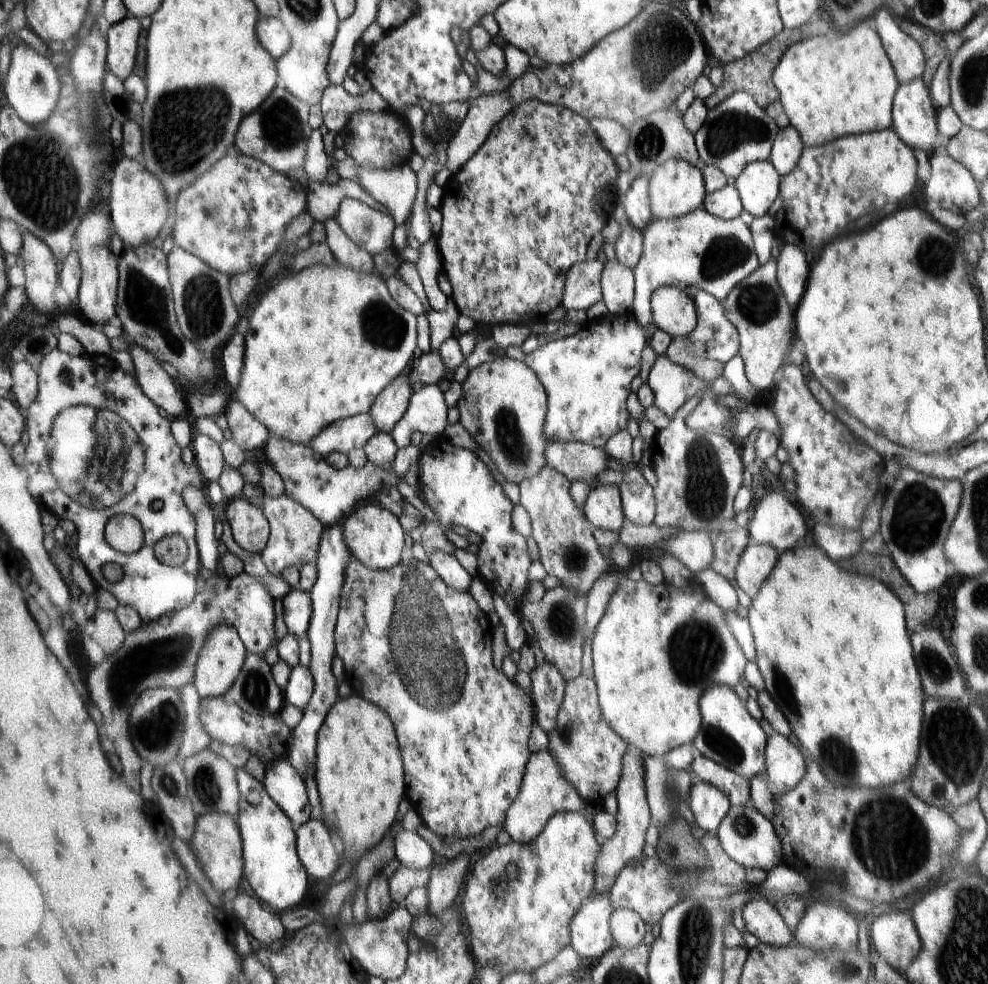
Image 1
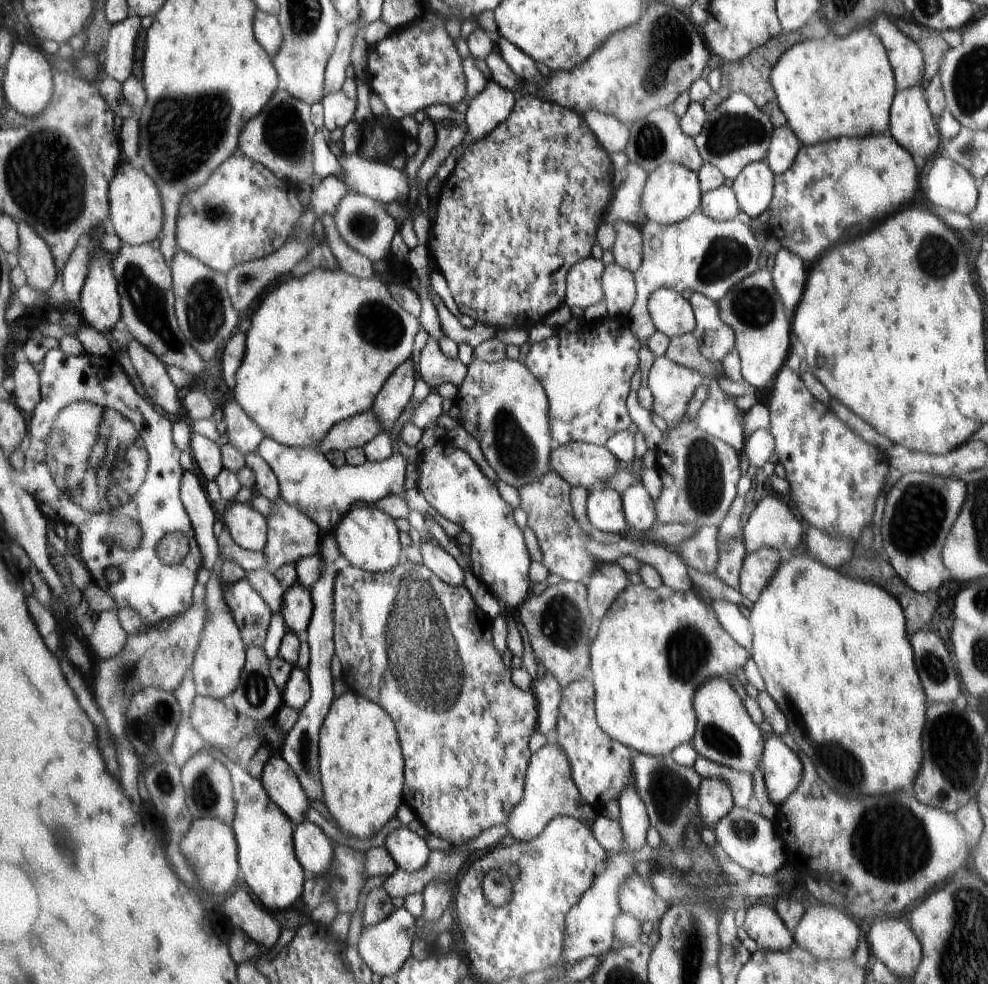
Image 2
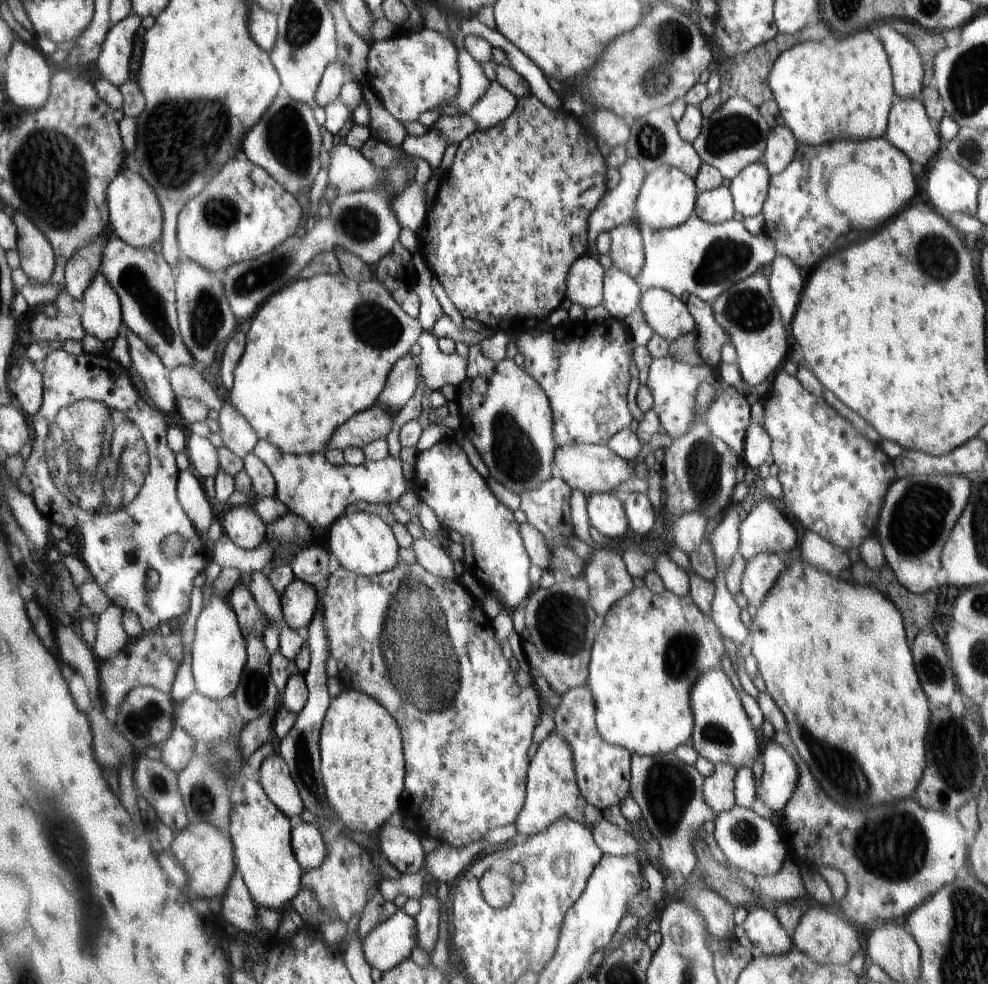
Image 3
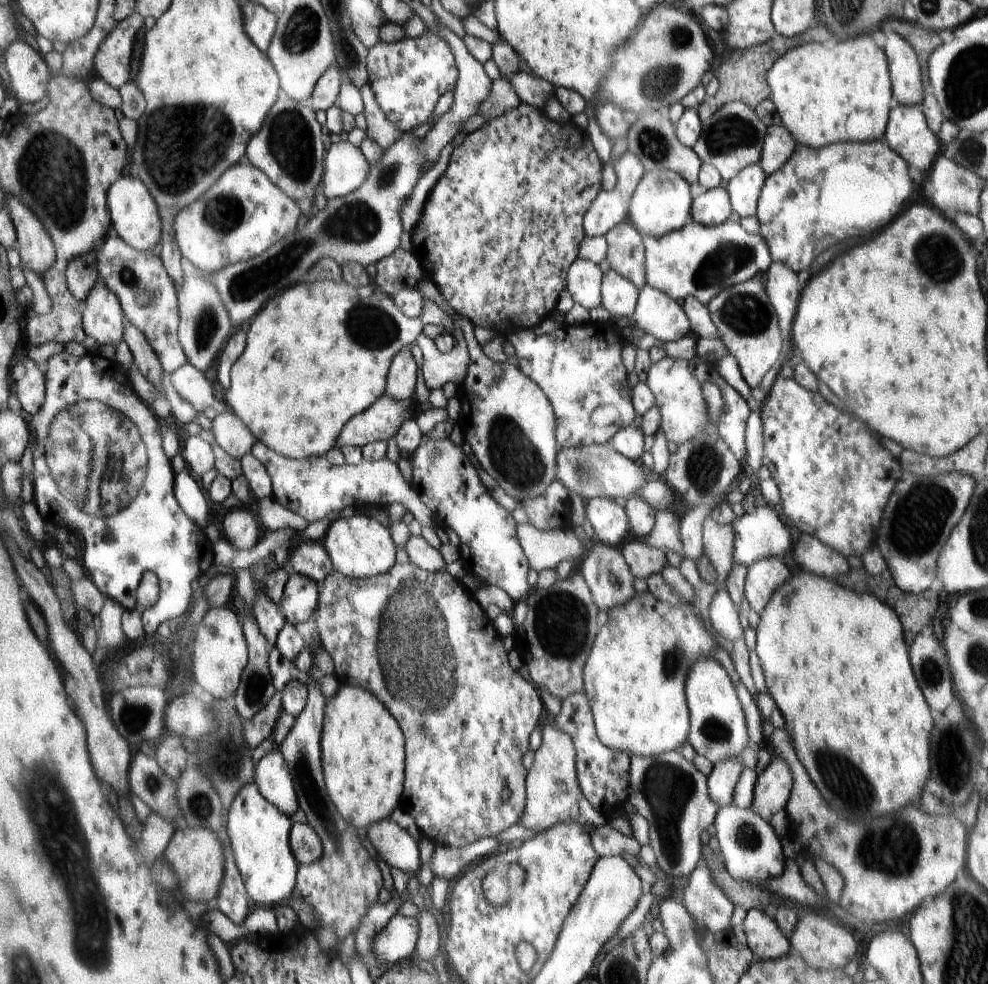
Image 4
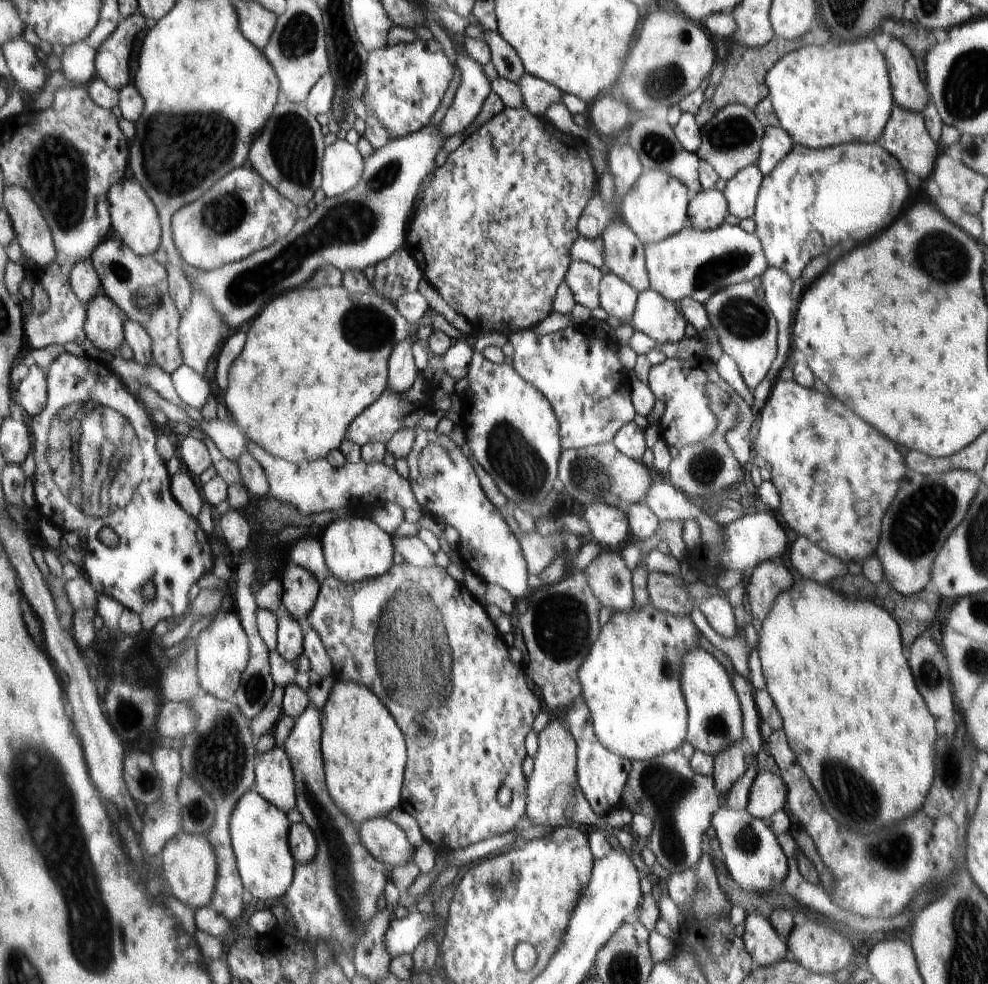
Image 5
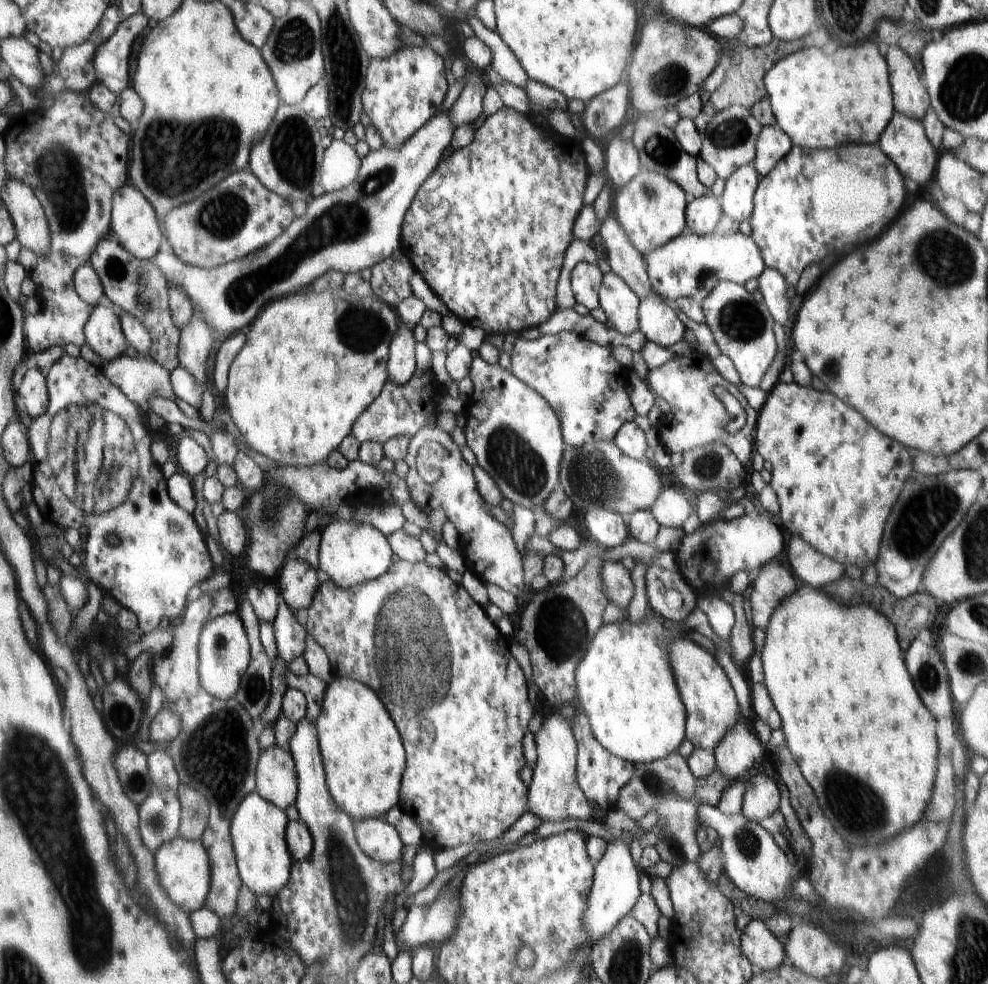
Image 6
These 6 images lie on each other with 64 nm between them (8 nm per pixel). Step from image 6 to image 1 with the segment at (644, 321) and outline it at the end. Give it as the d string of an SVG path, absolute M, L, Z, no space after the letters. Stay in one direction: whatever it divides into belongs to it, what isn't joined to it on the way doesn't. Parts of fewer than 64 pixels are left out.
M663 286L657 288L652 296L652 313L654 328L662 329L669 335L689 336L697 326L697 307L689 291L681 291L678 287Z

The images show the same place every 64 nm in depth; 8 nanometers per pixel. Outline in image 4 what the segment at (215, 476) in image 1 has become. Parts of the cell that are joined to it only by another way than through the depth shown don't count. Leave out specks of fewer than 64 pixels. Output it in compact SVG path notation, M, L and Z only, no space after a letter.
M192 435L187 438L181 456L198 477L204 476L212 468L217 468L217 456L212 443L207 442L199 435Z

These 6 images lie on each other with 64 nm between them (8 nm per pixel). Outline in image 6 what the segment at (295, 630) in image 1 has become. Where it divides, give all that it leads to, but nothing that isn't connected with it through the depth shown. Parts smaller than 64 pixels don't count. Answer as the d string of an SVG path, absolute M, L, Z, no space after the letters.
M290 555L278 574L280 598L285 600L294 613L301 608L308 608L321 579L320 572L313 566Z

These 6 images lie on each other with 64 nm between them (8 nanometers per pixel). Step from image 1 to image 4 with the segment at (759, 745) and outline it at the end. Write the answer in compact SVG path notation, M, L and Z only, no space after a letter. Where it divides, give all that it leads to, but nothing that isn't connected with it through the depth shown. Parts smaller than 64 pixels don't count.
M710 657L698 659L689 670L685 686L688 688L689 710L692 712L692 728L688 738L692 748L713 763L731 756L741 760L742 749L750 745L748 719L744 708L740 708L741 700L738 700L737 690L734 690L726 670Z

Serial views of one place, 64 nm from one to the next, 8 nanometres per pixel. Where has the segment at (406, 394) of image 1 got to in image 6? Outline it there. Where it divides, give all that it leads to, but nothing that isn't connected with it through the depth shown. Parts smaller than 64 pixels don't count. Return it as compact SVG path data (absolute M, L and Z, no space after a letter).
M401 322L390 345L390 381L405 385L405 382L414 376L418 369L416 344L417 339L414 338L412 327Z

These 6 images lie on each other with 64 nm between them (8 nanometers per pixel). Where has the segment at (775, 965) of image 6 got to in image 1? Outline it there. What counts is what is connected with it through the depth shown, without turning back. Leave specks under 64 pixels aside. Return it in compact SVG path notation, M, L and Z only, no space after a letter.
M756 897L746 902L742 914L746 931L754 934L761 943L771 947L787 947L796 942L796 937L773 904Z

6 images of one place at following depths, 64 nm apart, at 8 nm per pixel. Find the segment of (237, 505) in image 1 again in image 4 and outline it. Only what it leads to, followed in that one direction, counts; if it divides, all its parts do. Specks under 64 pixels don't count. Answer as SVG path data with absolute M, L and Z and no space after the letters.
M242 508L229 511L223 526L228 539L237 549L245 551L258 544L258 524L250 512Z

